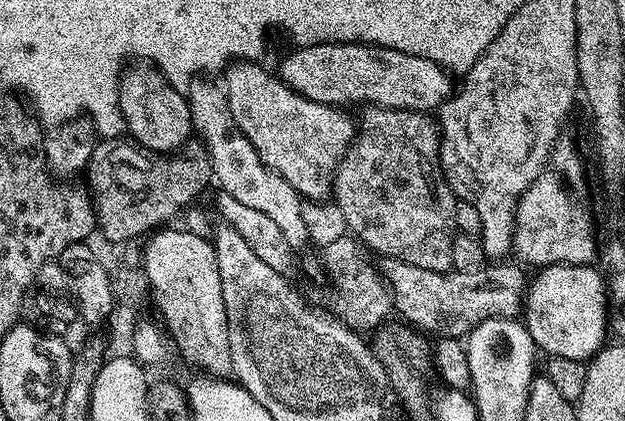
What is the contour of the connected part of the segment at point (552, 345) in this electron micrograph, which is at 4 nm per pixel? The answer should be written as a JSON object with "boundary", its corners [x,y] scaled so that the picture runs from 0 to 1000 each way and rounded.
{"boundary":[[[936,622],[915,627],[875,627],[864,639],[859,658],[845,667],[837,715],[837,767],[850,793],[854,819],[880,848],[914,850],[941,860],[971,815],[971,665]]]}

